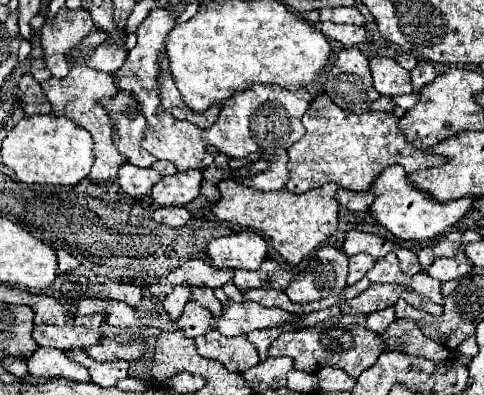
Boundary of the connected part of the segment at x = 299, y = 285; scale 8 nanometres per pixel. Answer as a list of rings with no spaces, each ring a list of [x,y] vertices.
[[[322,246],[314,254],[314,266],[310,264],[296,280],[284,290],[292,302],[306,304],[312,300],[328,298],[346,286],[348,256],[334,246]]]

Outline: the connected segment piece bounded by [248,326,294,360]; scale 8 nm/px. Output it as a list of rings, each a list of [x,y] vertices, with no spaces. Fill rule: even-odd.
[[[278,326],[278,328],[272,328],[272,330],[254,330],[252,334],[248,334],[248,340],[256,346],[258,354],[262,360],[268,358],[268,346],[274,338],[278,338],[282,332],[290,332],[294,329],[294,326]]]

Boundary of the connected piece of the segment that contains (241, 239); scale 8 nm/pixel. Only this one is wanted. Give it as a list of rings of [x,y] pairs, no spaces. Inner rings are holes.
[[[238,232],[220,236],[208,244],[208,256],[216,268],[256,270],[268,252],[266,240],[258,232]]]

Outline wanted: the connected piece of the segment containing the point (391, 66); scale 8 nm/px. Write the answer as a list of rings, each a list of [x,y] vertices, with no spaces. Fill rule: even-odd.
[[[372,58],[370,70],[374,78],[374,88],[384,96],[412,94],[410,74],[394,58]]]

